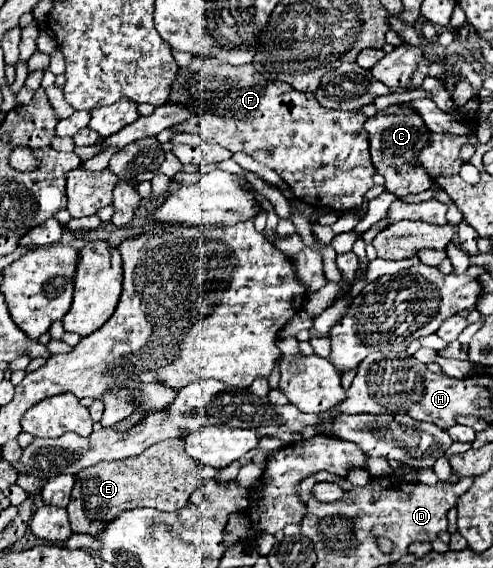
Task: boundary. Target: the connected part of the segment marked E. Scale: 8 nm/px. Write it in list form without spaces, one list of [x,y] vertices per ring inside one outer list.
[[[168,439],[148,447],[138,457],[100,461],[82,469],[72,487],[72,499],[76,499],[76,519],[70,519],[72,531],[98,535],[100,529],[106,527],[106,521],[136,507],[154,507],[160,511],[178,511],[186,507],[190,493],[200,483],[196,465],[198,461],[184,451],[182,439]]]

